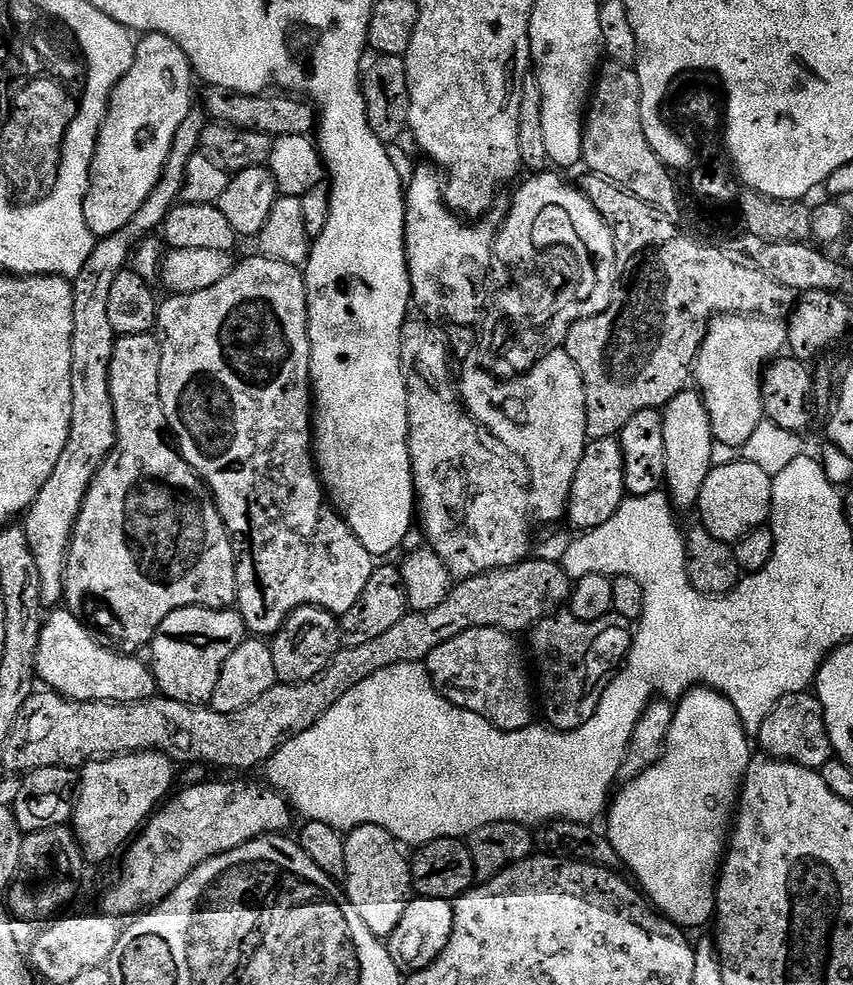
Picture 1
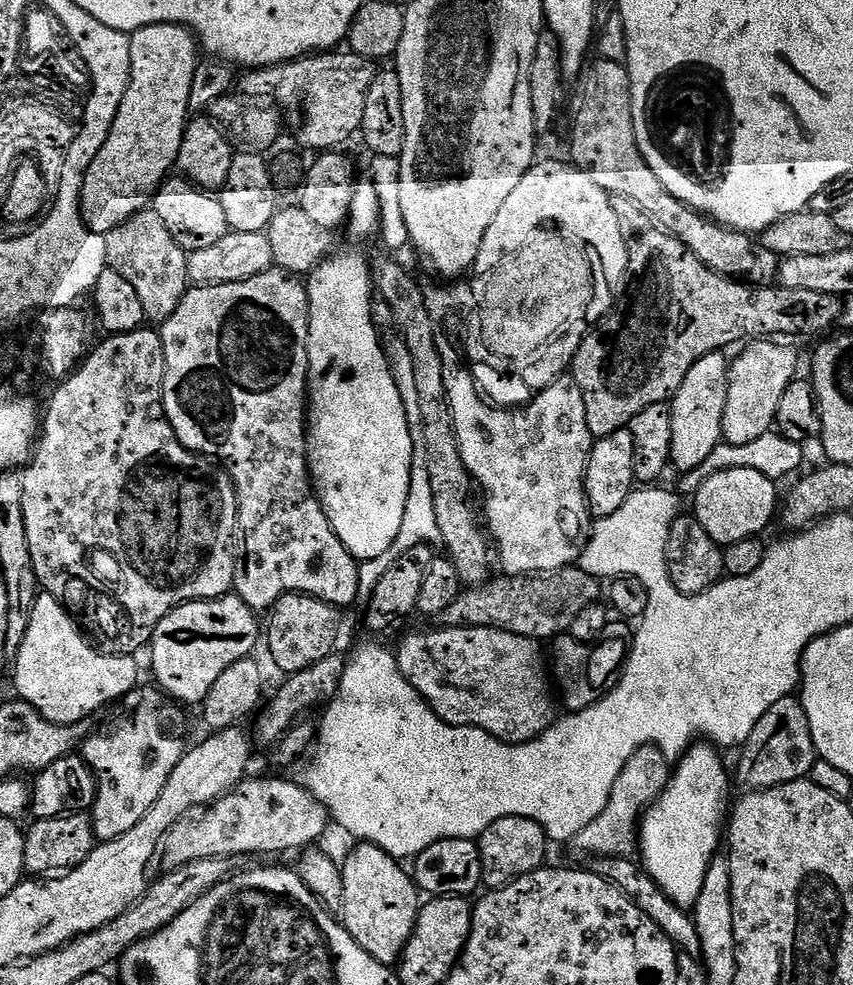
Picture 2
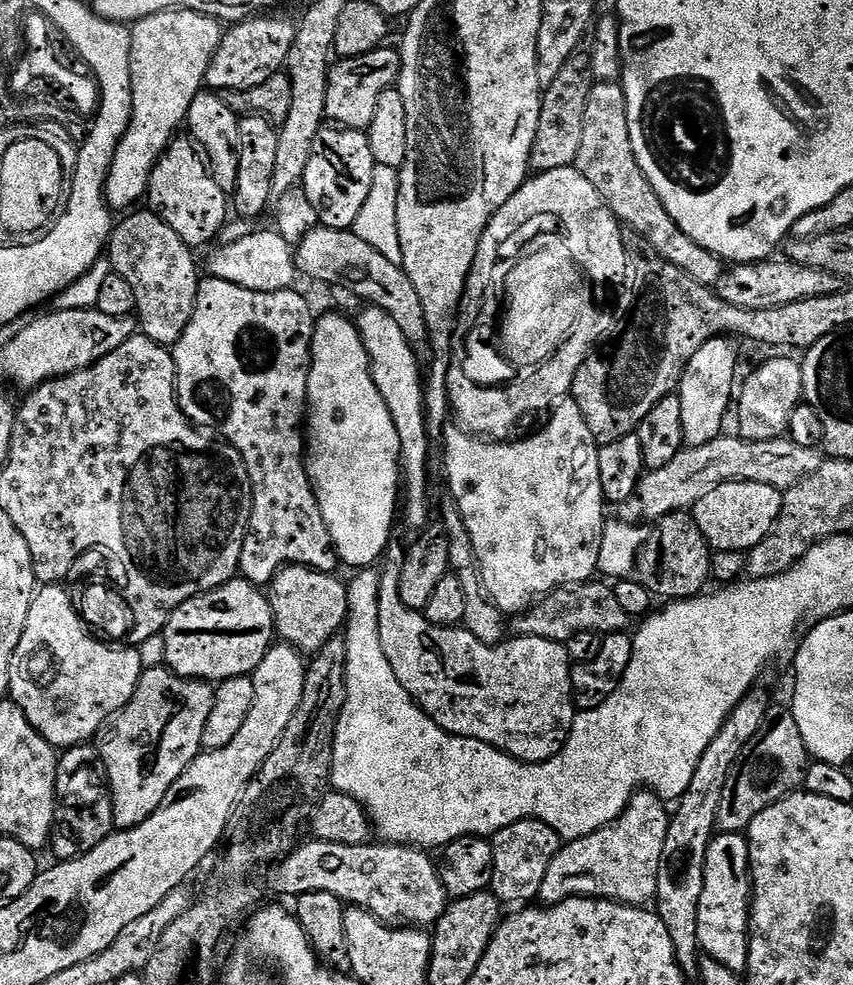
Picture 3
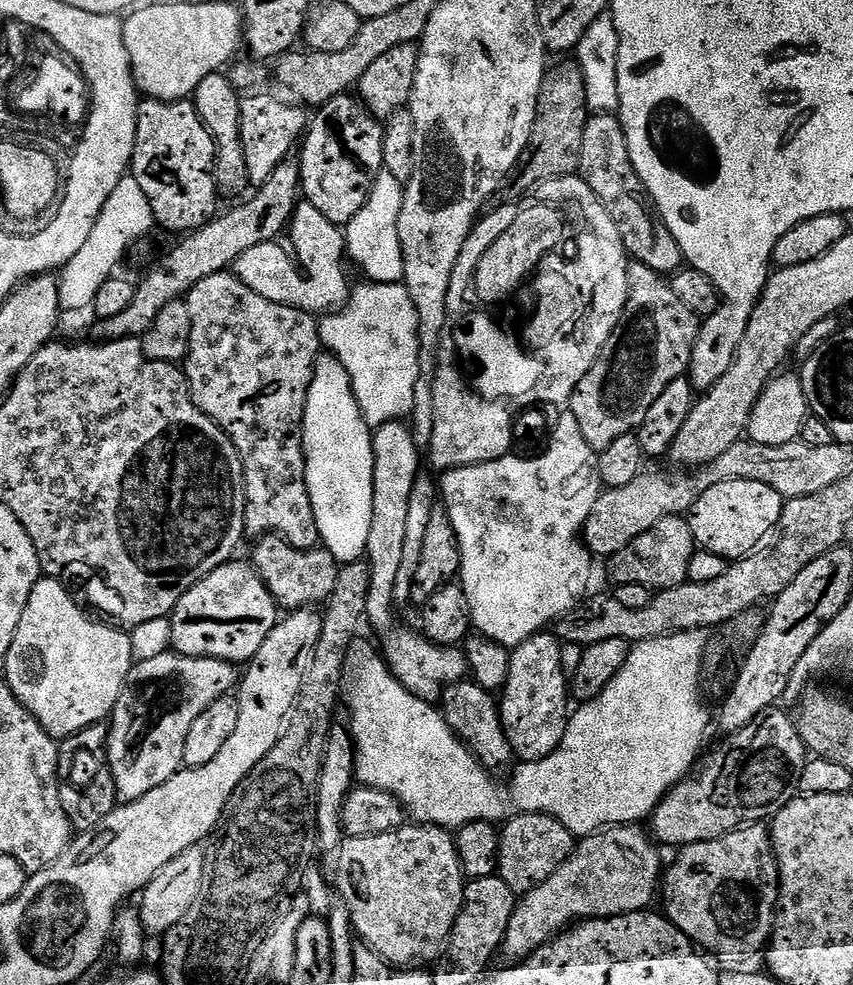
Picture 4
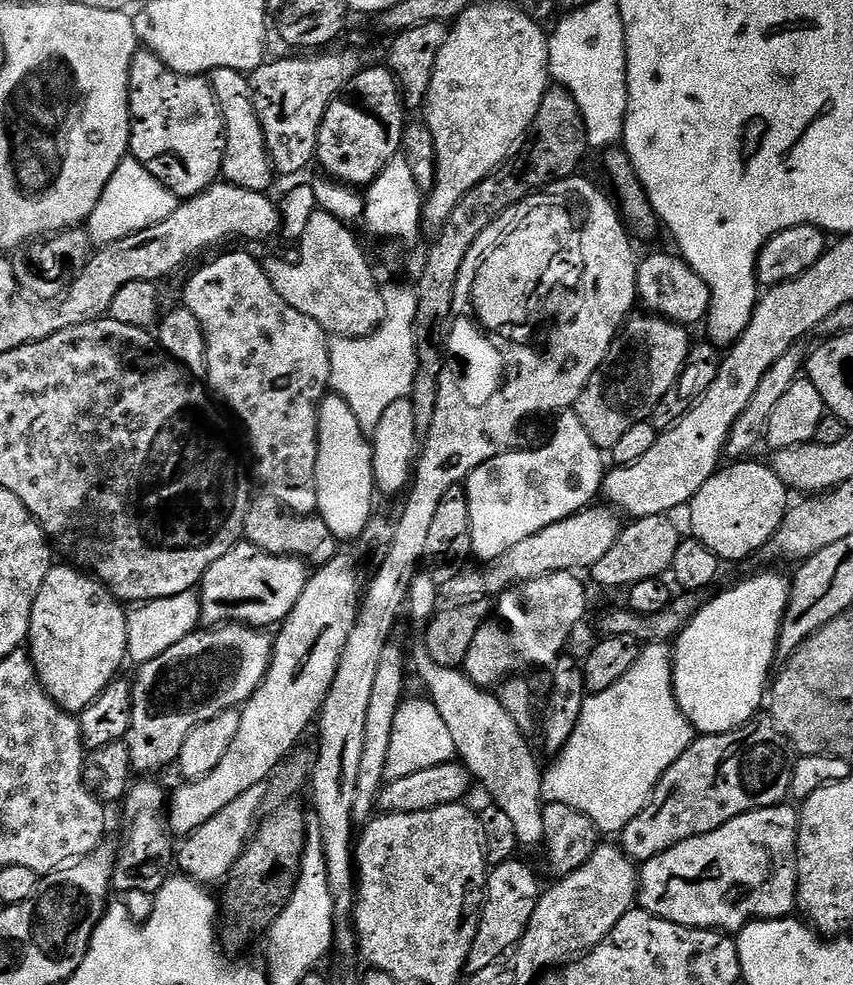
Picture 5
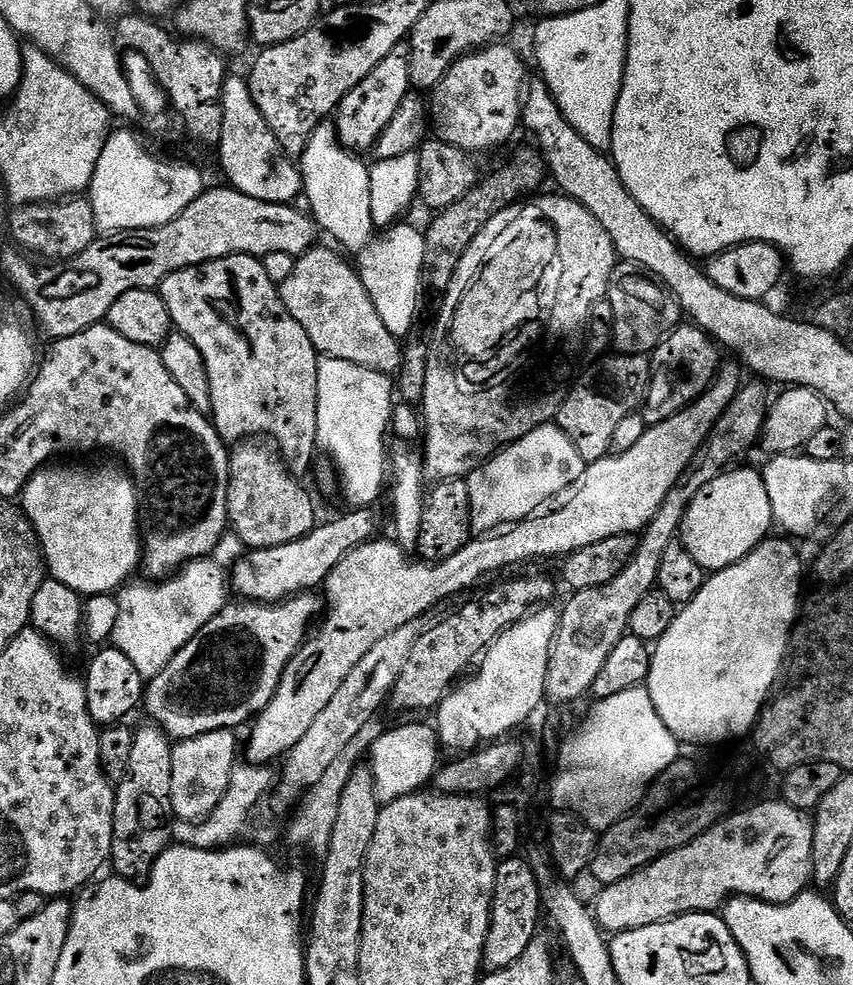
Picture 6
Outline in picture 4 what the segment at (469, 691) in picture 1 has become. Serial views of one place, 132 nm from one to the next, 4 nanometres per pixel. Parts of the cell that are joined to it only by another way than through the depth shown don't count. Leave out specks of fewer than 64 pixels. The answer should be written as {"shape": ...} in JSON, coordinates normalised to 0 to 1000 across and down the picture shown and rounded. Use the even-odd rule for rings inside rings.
{"shape":[[[458,426],[437,438],[438,453],[438,530],[434,536],[429,572],[434,579],[434,607],[429,611],[429,629],[445,645],[450,671],[482,703],[503,713],[511,713],[523,701],[538,694],[550,685],[549,668],[535,656],[511,654],[496,641],[477,638],[464,626],[467,610],[464,592],[467,577],[471,575],[471,554],[476,551],[476,526],[481,515],[481,502],[485,489],[495,482],[495,457],[485,447],[482,434],[474,426]],[[646,641],[630,642],[599,659],[600,683],[589,699],[589,728],[601,760],[611,773],[634,772],[659,753],[668,730],[668,686],[659,672],[659,654]]]}

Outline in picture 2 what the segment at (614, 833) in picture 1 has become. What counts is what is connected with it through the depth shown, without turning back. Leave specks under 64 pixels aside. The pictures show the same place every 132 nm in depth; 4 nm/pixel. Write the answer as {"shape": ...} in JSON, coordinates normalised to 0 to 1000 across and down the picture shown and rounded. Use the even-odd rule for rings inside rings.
{"shape":[[[812,754],[791,777],[778,805],[755,825],[750,835],[748,865],[755,868],[755,884],[771,895],[774,903],[795,921],[803,924],[816,921],[818,908],[823,908],[823,895],[828,895],[828,883],[832,883],[835,870],[845,864],[851,834],[856,828],[853,784],[843,765],[834,754]]]}

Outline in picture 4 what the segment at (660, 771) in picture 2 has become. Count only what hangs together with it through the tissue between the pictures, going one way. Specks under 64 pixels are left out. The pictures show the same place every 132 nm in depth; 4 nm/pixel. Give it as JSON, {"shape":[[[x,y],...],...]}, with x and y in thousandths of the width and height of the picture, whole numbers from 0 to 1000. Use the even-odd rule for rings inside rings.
{"shape":[[[725,837],[683,850],[671,864],[671,870],[659,875],[659,879],[654,879],[654,883],[649,883],[649,887],[635,895],[635,899],[613,907],[591,949],[589,971],[596,974],[592,976],[615,975],[621,968],[630,966],[637,958],[644,958],[653,948],[679,935],[708,934],[712,930],[733,930],[740,926],[756,925],[768,910],[770,913],[776,897],[775,862],[767,856],[766,850],[750,841],[754,840],[746,837]]]}

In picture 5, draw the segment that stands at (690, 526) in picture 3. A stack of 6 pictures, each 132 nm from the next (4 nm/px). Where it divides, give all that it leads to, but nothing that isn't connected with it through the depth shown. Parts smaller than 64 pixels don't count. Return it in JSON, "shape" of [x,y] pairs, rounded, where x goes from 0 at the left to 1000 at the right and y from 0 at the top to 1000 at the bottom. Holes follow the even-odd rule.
{"shape":[[[782,523],[751,524],[742,527],[741,532],[728,539],[727,544],[715,554],[709,564],[692,579],[692,585],[699,593],[708,597],[735,598],[748,591],[757,591],[777,586],[787,578],[790,562],[795,562],[795,554],[800,541],[787,532]]]}

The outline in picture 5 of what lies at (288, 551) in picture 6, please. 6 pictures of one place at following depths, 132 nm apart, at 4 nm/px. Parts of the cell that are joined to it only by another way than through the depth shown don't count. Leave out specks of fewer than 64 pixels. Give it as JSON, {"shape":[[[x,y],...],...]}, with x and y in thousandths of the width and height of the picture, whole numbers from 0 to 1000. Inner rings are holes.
{"shape":[[[290,550],[275,552],[246,575],[246,579],[242,579],[232,594],[236,630],[244,636],[284,634],[292,638],[318,639],[318,634],[327,635],[340,619],[345,619],[362,584],[355,569],[319,564]]]}

